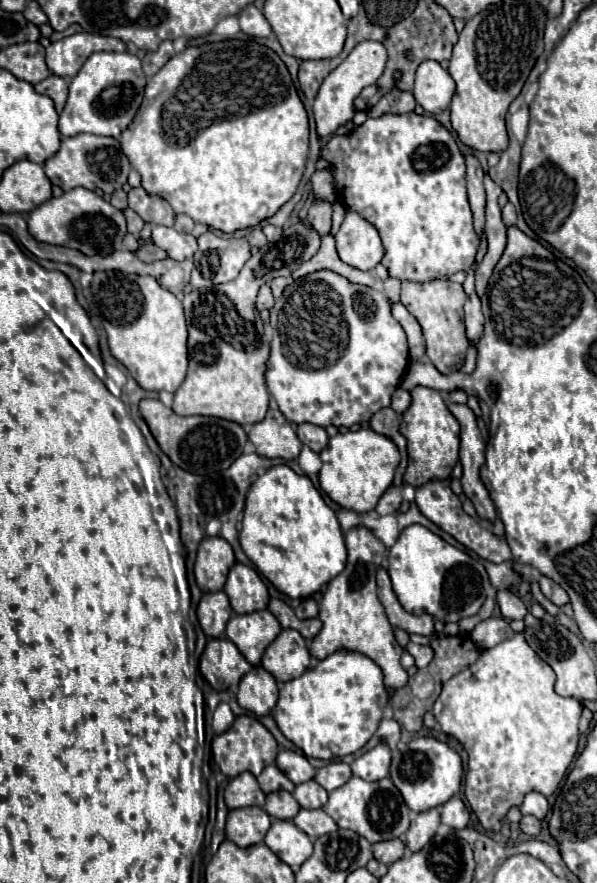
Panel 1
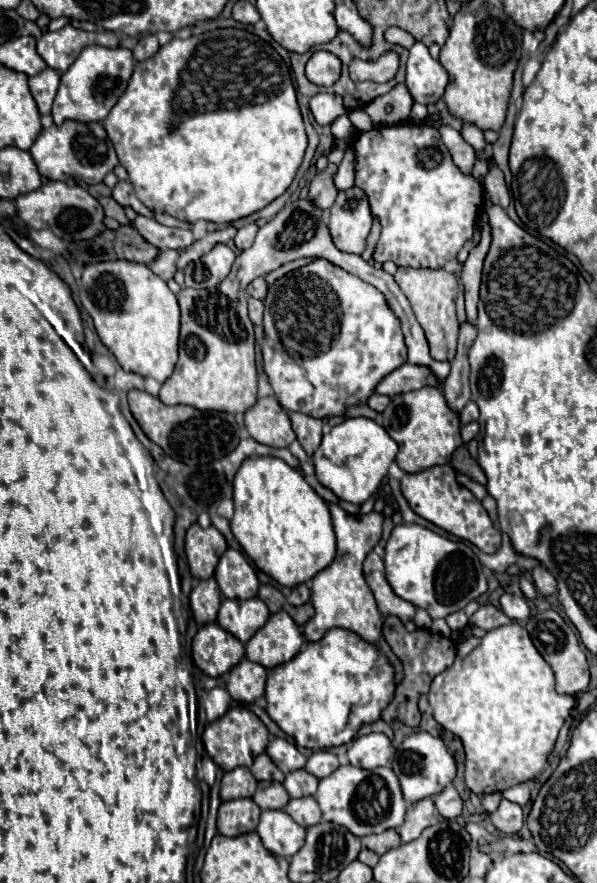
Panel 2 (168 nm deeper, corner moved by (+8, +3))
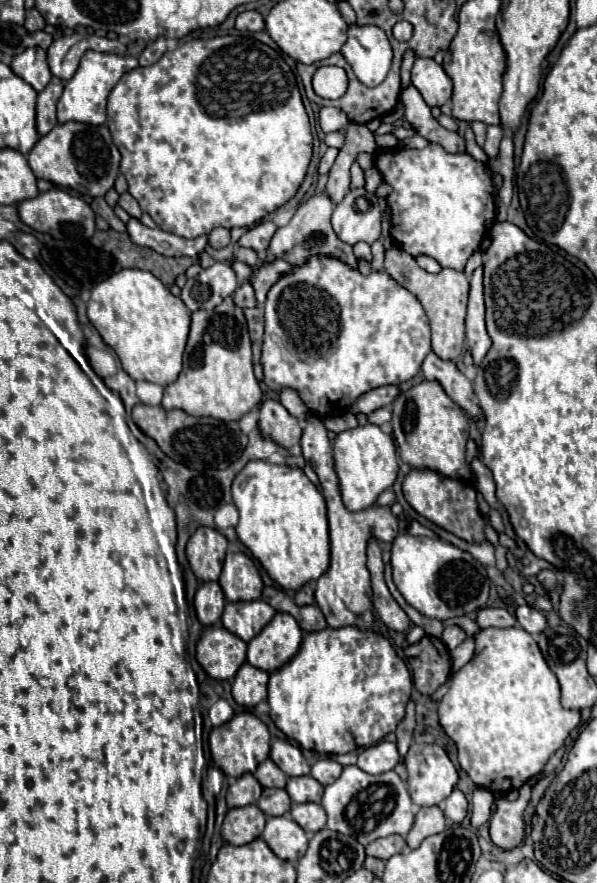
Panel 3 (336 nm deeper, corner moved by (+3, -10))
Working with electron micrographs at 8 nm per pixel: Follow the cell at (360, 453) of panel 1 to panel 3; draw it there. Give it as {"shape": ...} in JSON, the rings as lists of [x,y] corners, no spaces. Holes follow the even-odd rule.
{"shape":[[[359,425],[355,429],[343,431],[333,441],[333,459],[335,471],[339,475],[339,487],[343,495],[343,503],[349,511],[363,511],[371,507],[377,497],[393,485],[397,479],[397,453],[395,441],[391,435],[383,433],[377,425]]]}

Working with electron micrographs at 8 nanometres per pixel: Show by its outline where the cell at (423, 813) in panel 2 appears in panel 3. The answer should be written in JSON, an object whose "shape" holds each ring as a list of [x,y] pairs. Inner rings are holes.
{"shape":[[[433,805],[433,807],[419,807],[417,815],[415,815],[415,823],[411,827],[411,831],[407,833],[407,845],[411,849],[417,849],[419,843],[429,837],[429,835],[435,835],[435,833],[441,833],[445,831],[445,815],[443,811]]]}

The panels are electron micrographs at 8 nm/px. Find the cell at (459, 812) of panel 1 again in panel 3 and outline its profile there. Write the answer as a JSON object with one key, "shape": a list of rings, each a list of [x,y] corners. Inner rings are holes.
{"shape":[[[455,787],[453,793],[447,799],[441,801],[441,809],[443,809],[445,817],[449,817],[455,823],[461,823],[465,819],[465,815],[467,815],[467,809],[469,809],[465,793]]]}

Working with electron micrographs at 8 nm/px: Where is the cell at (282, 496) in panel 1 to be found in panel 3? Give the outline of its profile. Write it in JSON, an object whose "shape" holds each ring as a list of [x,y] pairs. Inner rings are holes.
{"shape":[[[249,461],[233,479],[233,503],[239,511],[237,537],[259,559],[263,569],[283,589],[299,589],[309,581],[319,579],[329,567],[329,525],[327,507],[321,491],[309,481],[303,469],[289,465],[273,465],[269,461]]]}

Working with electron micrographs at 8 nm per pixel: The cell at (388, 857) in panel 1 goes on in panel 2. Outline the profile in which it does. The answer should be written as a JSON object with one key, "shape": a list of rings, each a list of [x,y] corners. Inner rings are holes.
{"shape":[[[386,830],[382,834],[372,834],[372,836],[362,838],[362,846],[376,852],[376,854],[384,854],[384,852],[388,852],[400,844],[402,844],[402,840],[394,830]]]}

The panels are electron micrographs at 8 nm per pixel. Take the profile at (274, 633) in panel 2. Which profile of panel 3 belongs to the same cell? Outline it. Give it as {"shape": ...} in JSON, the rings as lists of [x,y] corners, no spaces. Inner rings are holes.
{"shape":[[[277,613],[247,645],[247,661],[267,673],[277,671],[297,651],[303,631],[289,613]]]}

